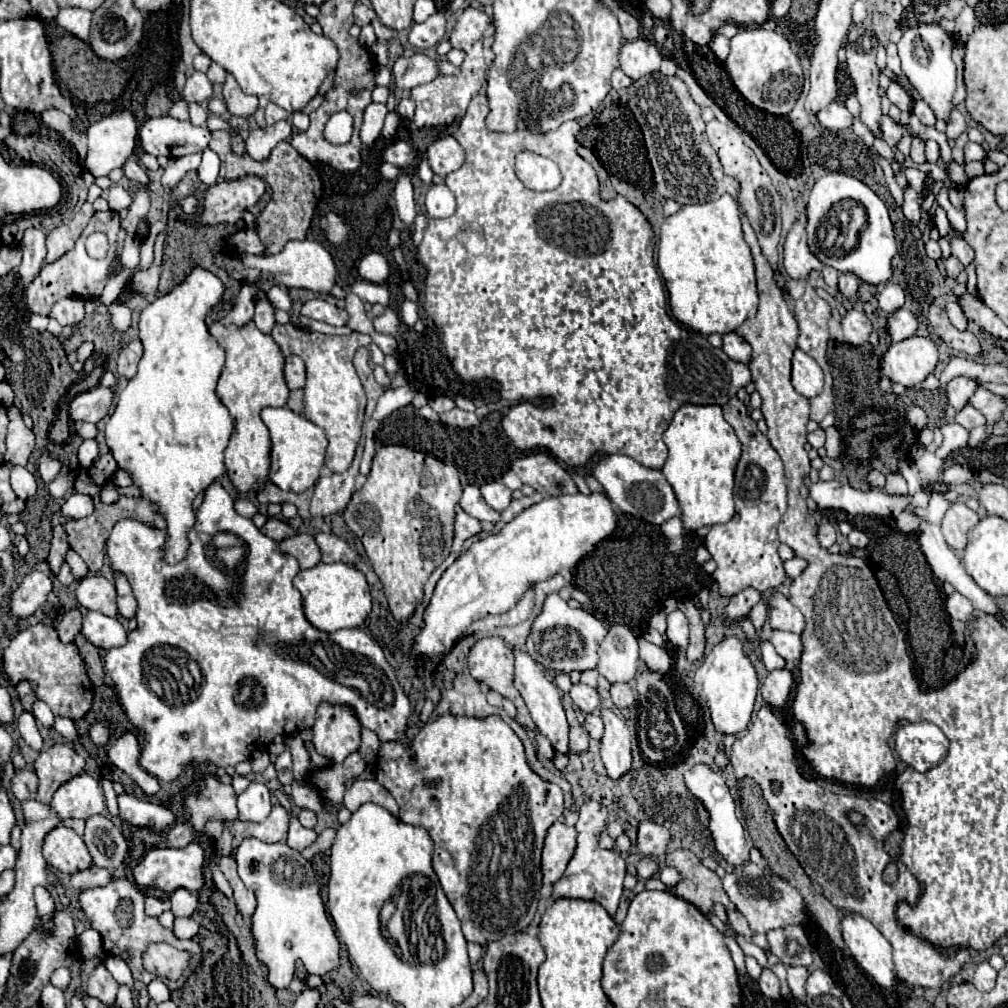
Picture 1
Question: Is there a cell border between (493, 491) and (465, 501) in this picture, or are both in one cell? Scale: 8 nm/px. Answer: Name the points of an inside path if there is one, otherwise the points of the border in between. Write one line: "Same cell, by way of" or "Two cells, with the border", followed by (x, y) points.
Two cells, with the border (479, 487), (482, 496), (484, 497), (484, 500), (486, 500), (486, 502), (494, 510), (497, 510), (500, 513)

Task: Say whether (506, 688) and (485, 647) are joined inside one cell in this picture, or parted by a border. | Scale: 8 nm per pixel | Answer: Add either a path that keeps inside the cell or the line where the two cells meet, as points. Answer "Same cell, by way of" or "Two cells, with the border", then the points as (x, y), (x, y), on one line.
Same cell, by way of (490, 653)

